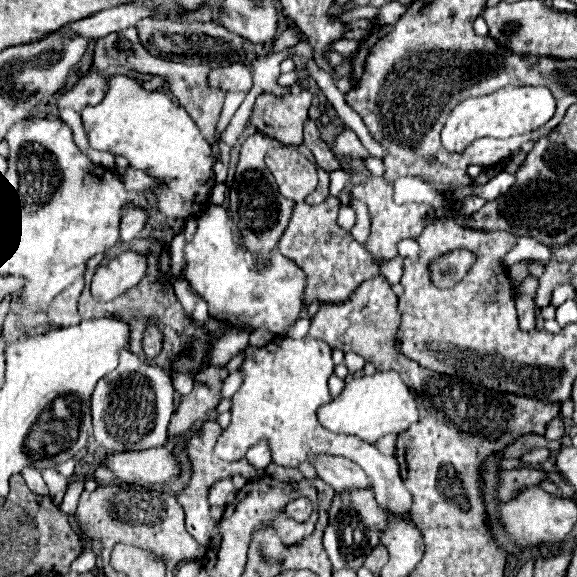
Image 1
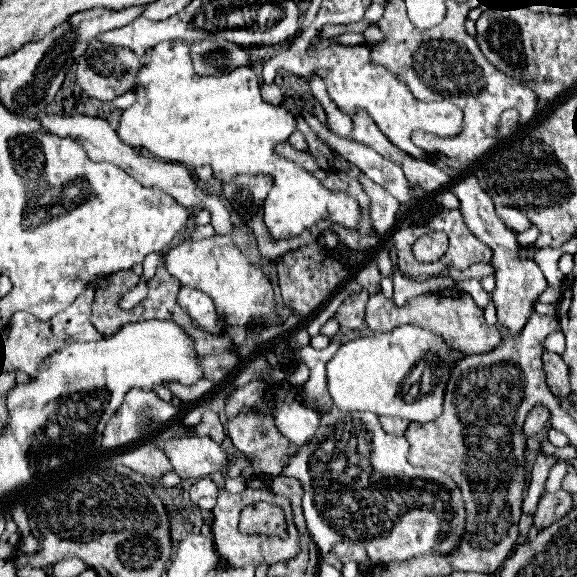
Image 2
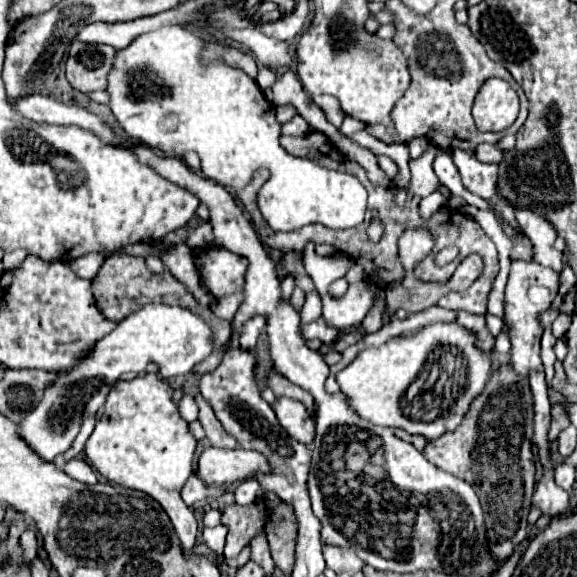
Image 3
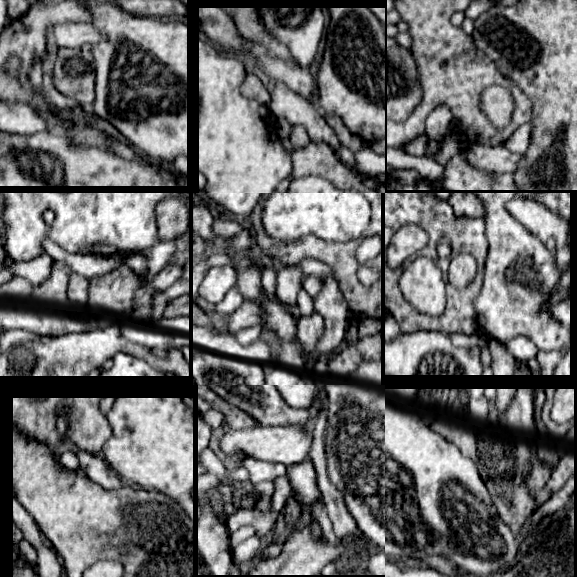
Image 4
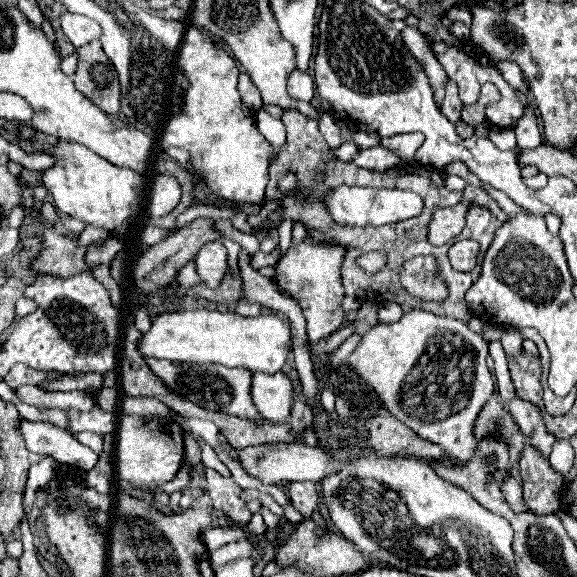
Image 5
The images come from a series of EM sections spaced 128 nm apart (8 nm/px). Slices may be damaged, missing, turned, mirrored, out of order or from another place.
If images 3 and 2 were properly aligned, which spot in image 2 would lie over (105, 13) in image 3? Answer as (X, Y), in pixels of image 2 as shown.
(110, 20)

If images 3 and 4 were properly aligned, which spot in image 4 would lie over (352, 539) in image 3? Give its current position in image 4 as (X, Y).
(361, 514)

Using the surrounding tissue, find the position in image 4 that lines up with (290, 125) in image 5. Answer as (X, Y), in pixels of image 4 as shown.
(305, 143)

